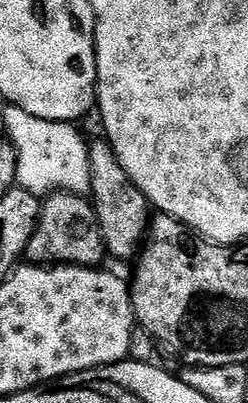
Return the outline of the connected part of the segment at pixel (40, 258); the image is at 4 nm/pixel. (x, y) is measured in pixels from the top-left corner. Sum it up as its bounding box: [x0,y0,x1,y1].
[25,190,107,268]

